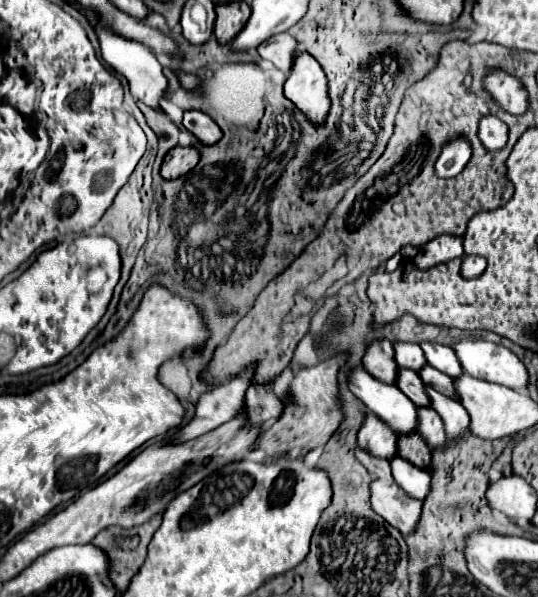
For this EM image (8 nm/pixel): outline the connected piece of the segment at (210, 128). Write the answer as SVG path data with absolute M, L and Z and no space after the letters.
M187 110L183 114L183 126L203 144L215 144L221 138L219 126L199 110Z

